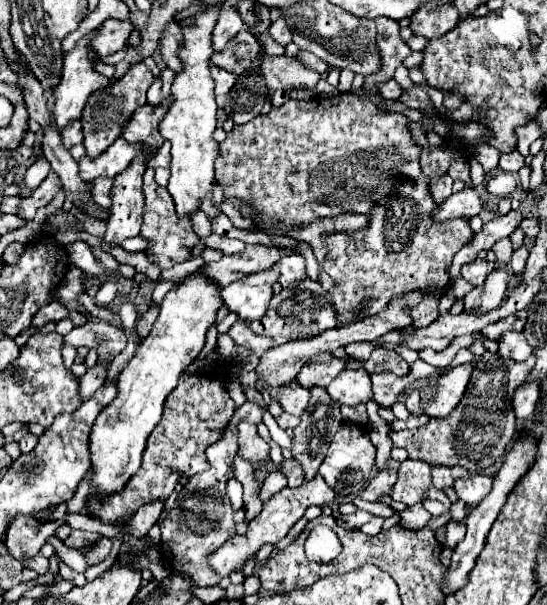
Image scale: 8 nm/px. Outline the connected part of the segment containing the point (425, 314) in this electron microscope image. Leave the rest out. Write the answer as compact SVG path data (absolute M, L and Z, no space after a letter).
M403 176L403 184L373 206L367 228L329 234L323 270L335 282L335 290L329 290L331 306L343 326L385 310L395 296L411 290L431 290L429 298L423 298L409 310L413 318L411 326L425 328L437 320L439 298L449 286L451 260L457 250L469 242L471 228L461 218L435 222L435 208L437 204L429 192L429 178Z

